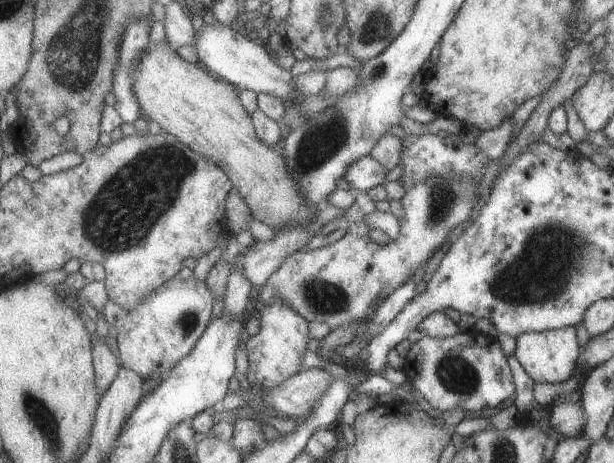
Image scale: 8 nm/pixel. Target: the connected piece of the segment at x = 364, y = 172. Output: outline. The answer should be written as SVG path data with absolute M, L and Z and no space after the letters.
M371 156L361 157L347 167L345 179L355 192L367 192L386 181L387 169Z

